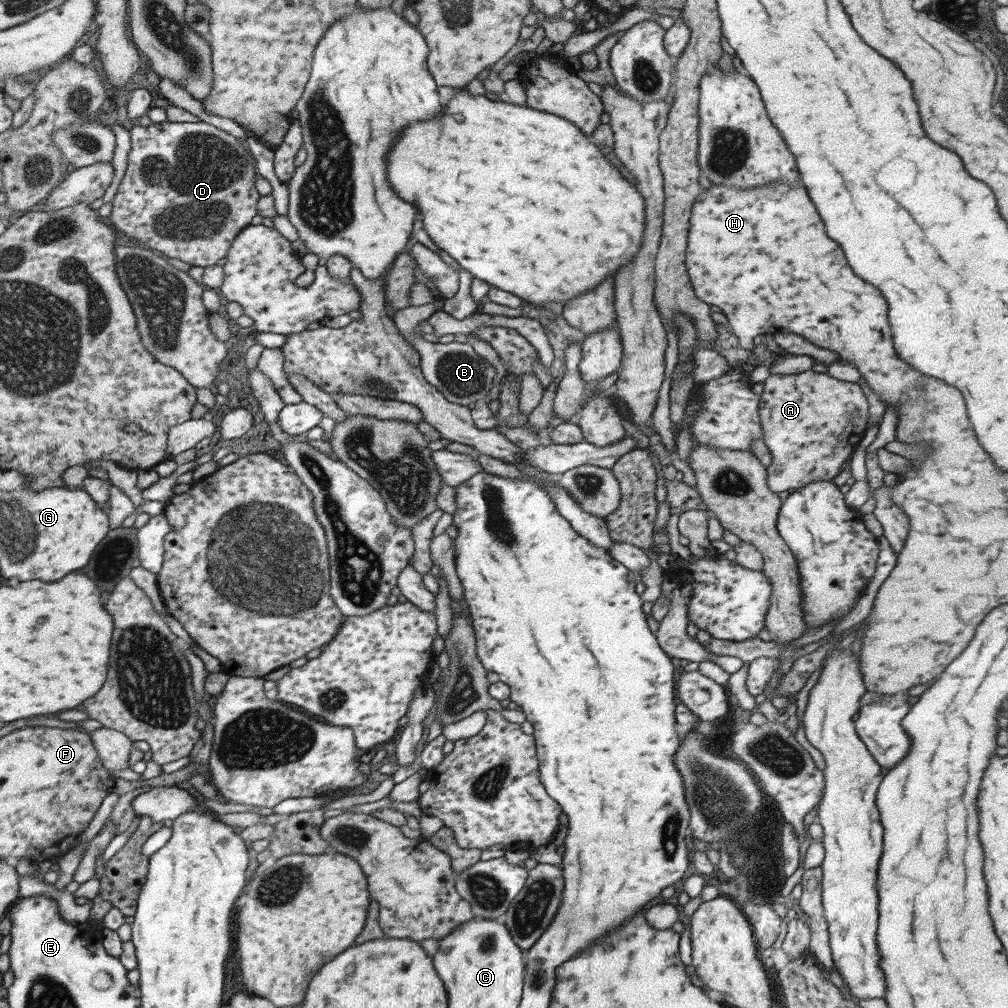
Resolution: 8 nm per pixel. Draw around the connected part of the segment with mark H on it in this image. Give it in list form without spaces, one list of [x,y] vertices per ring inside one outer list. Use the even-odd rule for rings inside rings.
[[[771,182],[759,188],[737,190],[711,183],[708,188],[701,188],[689,213],[684,265],[695,296],[720,308],[727,319],[727,328],[738,338],[739,347],[752,350],[752,340],[757,334],[798,334],[815,346],[836,352],[839,356],[835,362],[845,361],[855,367],[879,395],[883,406],[891,405],[896,414],[905,394],[911,396],[915,390],[921,391],[917,380],[923,374],[905,365],[893,350],[885,298],[869,282],[853,274],[841,246],[825,234],[823,222],[803,186]]]

